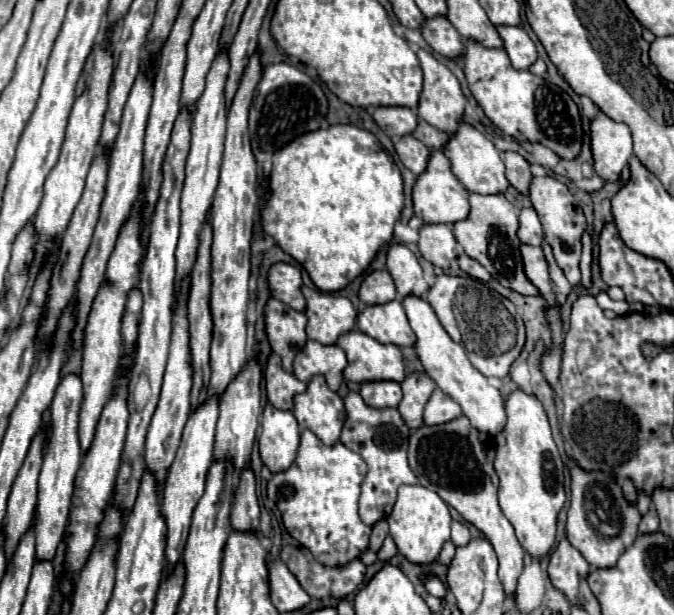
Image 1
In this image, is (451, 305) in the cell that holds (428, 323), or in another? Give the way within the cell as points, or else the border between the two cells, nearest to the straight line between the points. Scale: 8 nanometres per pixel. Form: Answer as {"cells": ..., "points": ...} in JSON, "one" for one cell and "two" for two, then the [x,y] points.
{"cells":"two","points":[[426,298],[432,309],[436,312],[446,333],[455,342],[465,347],[470,363],[482,375],[488,378]]}

